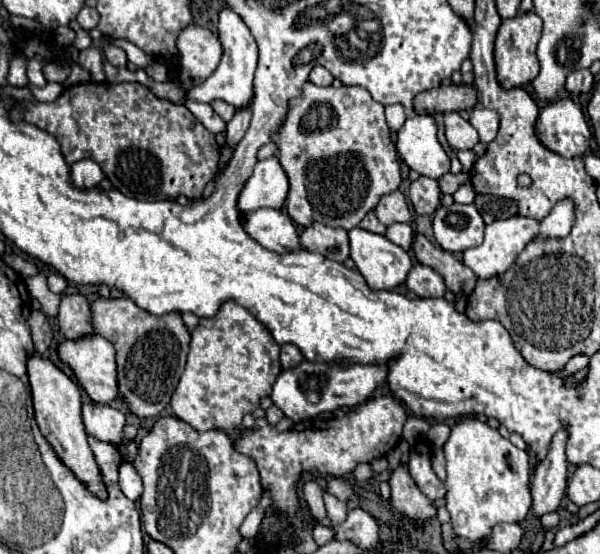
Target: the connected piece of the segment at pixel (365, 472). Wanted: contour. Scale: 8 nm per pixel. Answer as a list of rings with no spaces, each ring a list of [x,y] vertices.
[[[369,463],[359,464],[353,472],[355,483],[365,482],[368,479],[374,477],[375,475],[376,473],[373,471]]]

